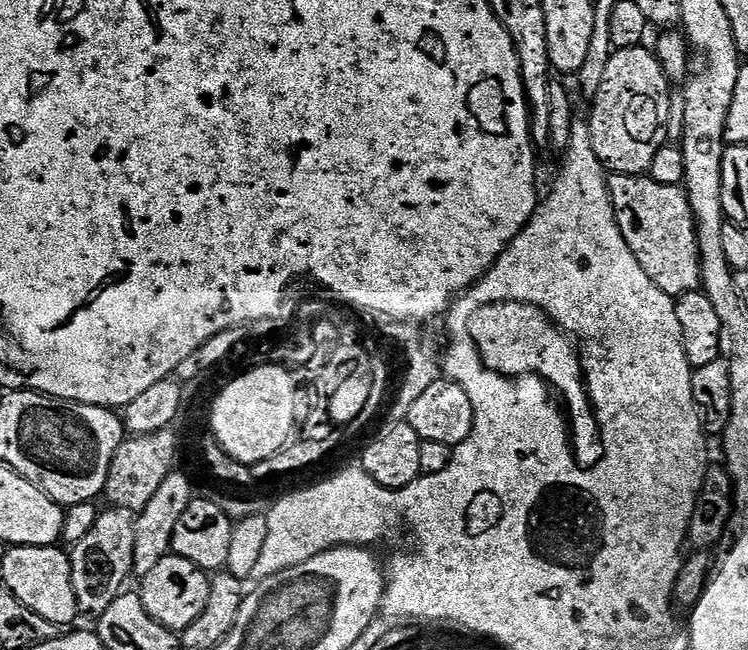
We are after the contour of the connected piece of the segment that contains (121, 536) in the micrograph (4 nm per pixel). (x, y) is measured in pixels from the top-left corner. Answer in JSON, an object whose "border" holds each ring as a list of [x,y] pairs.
{"border":[[[109,507],[107,511],[101,511],[94,526],[90,526],[90,534],[70,548],[76,607],[81,613],[89,612],[92,618],[100,617],[106,606],[125,591],[124,579],[133,571],[136,516],[128,508]]]}

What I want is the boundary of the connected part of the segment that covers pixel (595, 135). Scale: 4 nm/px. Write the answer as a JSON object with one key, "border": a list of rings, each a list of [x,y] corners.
{"border":[[[651,47],[622,48],[608,57],[606,74],[602,74],[602,86],[598,86],[598,94],[591,101],[592,116],[587,117],[587,122],[590,146],[594,146],[594,154],[598,154],[609,173],[638,176],[651,169],[658,150],[665,147],[667,141],[664,139],[668,136],[668,119],[672,116],[672,92],[668,87],[669,78]]]}

